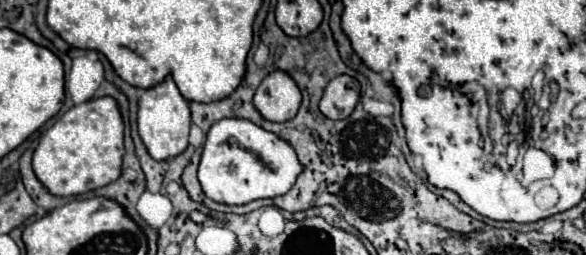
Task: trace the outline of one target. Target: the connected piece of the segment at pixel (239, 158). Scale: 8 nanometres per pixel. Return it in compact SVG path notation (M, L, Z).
M246 119L216 121L206 135L198 165L198 181L204 195L226 205L246 205L256 199L284 195L300 173L302 165L298 163L294 149L274 133L268 133Z

